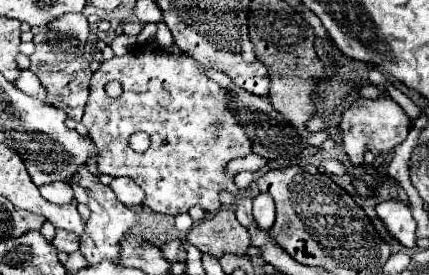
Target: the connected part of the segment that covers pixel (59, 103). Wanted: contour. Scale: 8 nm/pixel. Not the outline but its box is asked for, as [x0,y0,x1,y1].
[30,45,92,129]

